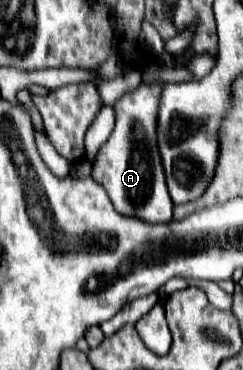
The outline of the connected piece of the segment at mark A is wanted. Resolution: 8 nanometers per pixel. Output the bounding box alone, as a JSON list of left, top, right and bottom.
[93,84,173,224]

